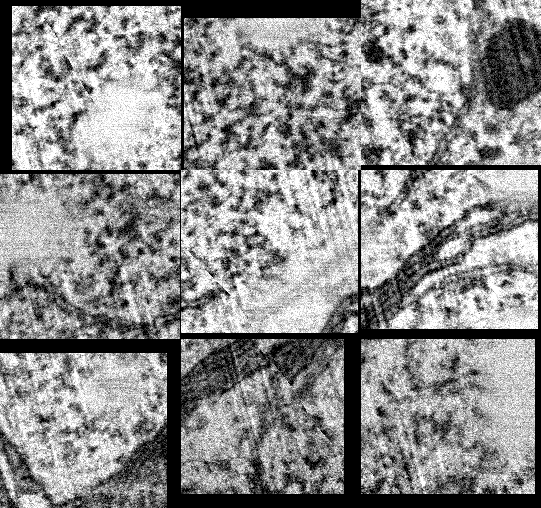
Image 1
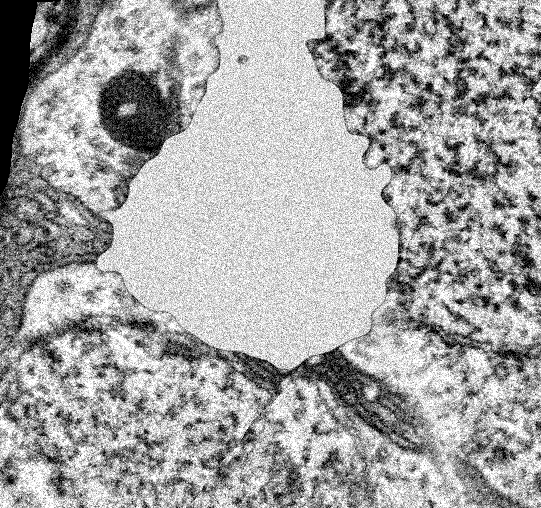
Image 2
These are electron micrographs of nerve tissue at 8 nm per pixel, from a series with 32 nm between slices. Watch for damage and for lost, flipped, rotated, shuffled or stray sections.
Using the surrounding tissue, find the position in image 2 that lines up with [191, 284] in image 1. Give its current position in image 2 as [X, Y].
[456, 321]

